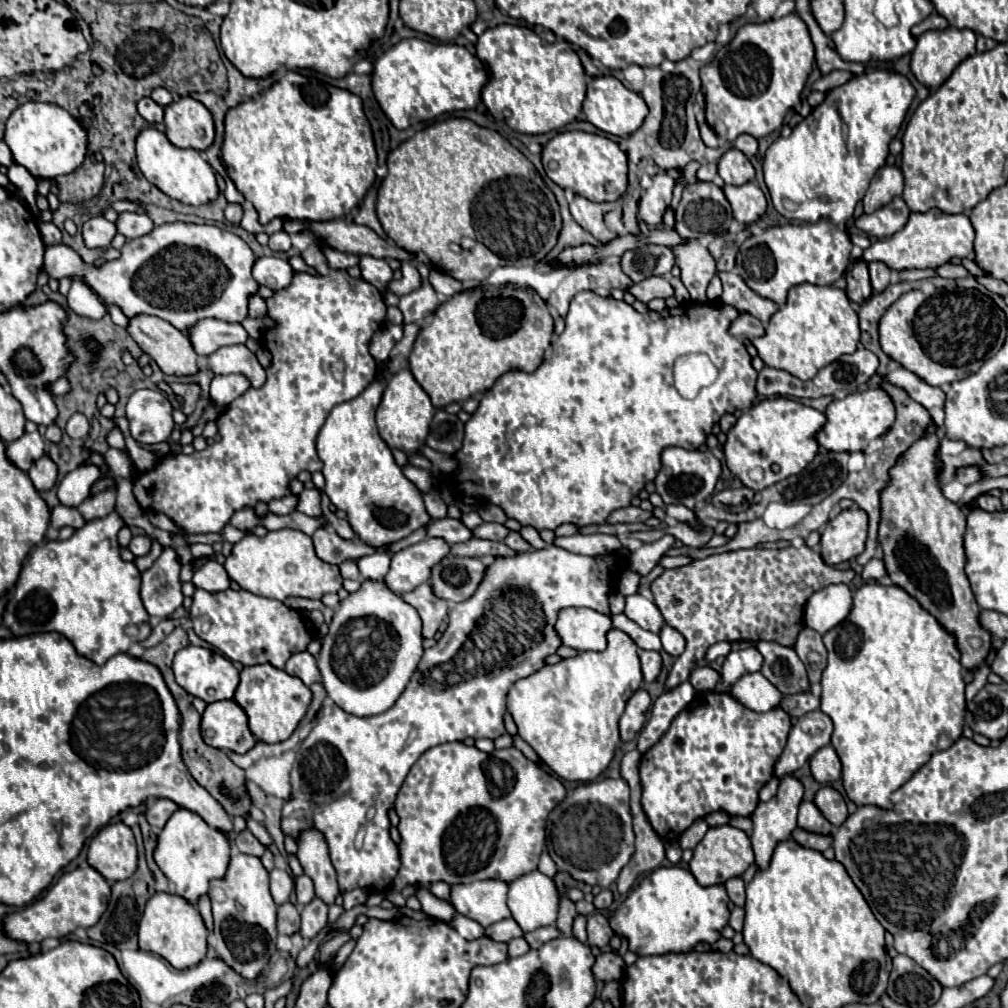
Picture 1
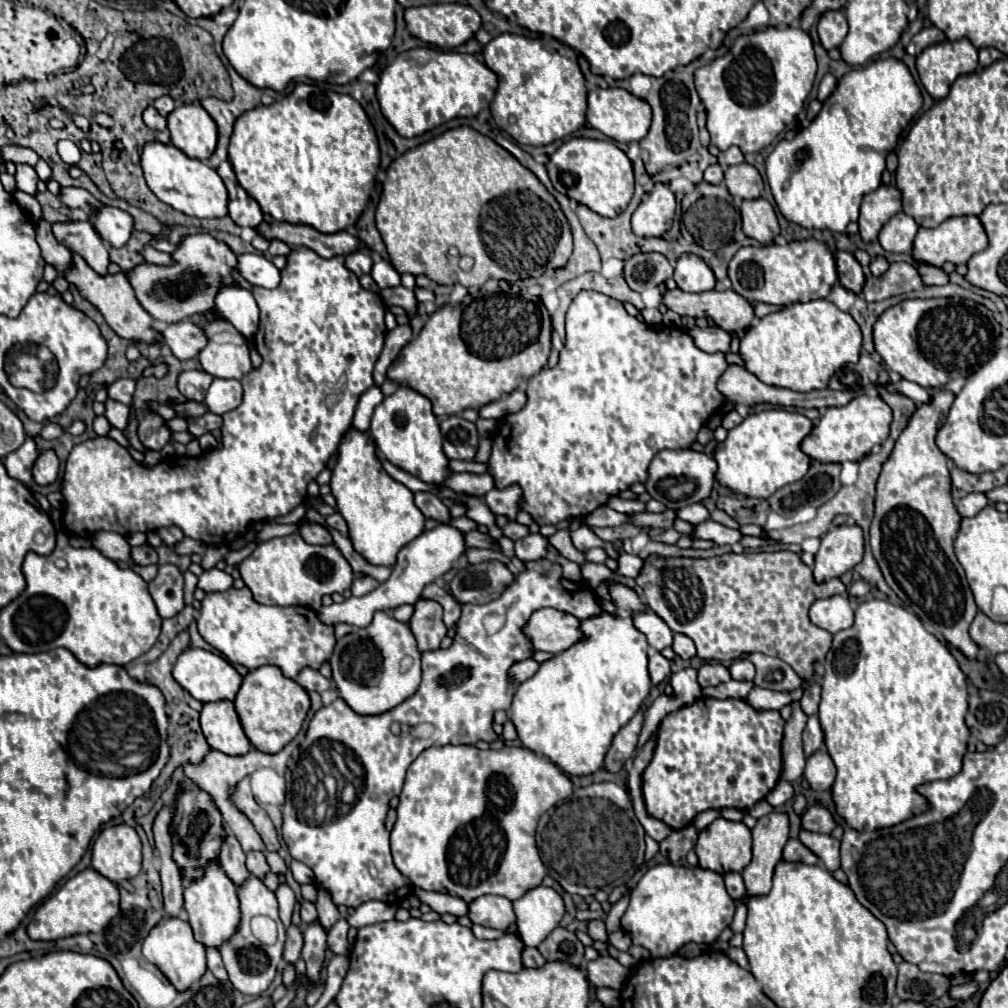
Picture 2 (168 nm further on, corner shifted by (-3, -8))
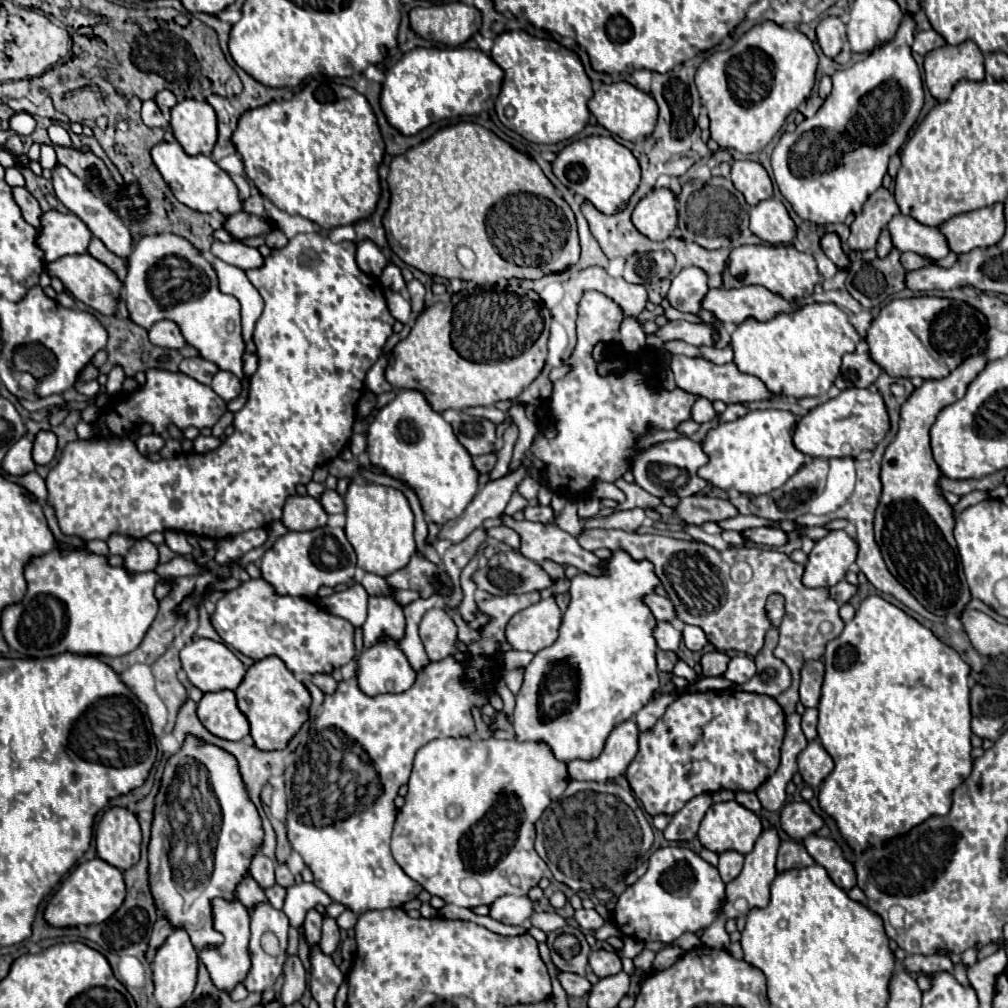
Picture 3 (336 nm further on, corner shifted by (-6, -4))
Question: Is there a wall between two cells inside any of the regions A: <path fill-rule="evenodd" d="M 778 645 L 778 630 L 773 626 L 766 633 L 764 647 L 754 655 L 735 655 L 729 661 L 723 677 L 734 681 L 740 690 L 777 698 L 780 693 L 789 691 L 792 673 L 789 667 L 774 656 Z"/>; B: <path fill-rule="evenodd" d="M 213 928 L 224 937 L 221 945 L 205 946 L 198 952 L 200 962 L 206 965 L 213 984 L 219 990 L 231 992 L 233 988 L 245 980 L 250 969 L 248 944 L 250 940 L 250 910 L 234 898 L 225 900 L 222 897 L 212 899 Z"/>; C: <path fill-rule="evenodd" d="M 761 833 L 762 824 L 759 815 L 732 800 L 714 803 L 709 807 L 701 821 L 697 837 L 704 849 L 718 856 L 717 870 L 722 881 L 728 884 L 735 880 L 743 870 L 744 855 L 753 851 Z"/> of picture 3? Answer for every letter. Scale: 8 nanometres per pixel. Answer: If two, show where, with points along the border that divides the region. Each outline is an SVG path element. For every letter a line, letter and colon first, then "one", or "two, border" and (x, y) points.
A: two, border (754, 658), (756, 670), (750, 678), (739, 686)
B: one
C: two, border (743, 855), (736, 850), (725, 850), (718, 856)

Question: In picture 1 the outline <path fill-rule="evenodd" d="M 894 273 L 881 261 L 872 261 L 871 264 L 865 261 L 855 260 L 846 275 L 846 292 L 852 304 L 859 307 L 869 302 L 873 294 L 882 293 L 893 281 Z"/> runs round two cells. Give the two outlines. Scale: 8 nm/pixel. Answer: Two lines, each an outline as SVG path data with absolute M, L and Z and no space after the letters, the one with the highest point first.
M855 260L846 275L846 292L852 304L859 307L873 298L874 291L871 286L868 263Z
M872 261L868 264L868 270L870 275L871 286L875 294L882 293L885 288L888 287L894 278L894 273L891 269L887 268L887 265L881 263L881 261Z

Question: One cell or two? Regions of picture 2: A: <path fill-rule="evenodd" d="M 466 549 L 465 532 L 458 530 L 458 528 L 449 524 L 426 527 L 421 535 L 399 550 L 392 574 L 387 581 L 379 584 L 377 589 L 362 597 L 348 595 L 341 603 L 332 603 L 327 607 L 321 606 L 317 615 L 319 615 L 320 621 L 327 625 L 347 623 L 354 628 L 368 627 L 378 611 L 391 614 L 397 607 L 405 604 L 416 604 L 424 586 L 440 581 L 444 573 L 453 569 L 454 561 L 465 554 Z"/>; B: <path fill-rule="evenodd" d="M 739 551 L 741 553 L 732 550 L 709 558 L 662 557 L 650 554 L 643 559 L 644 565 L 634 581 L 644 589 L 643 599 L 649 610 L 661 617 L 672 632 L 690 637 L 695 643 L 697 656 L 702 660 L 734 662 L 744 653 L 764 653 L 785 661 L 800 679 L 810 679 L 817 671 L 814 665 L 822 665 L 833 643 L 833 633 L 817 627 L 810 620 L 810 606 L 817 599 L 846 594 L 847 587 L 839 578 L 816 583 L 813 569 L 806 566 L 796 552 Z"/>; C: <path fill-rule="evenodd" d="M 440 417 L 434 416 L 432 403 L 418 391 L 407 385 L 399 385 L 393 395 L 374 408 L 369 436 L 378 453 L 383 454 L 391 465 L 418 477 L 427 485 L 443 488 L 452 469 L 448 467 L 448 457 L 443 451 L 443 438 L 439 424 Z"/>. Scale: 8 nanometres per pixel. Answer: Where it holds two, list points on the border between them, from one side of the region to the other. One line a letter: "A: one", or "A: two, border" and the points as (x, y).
A: one
B: one
C: one

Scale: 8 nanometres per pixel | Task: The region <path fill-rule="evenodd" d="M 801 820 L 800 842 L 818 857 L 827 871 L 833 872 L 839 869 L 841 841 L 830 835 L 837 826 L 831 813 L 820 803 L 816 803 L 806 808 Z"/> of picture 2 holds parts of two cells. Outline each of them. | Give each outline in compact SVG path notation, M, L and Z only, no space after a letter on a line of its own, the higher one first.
M820 803L807 807L801 820L803 832L830 834L837 826L831 813Z
M803 831L799 834L799 840L818 857L827 871L833 872L841 867L841 841L834 839L830 834Z

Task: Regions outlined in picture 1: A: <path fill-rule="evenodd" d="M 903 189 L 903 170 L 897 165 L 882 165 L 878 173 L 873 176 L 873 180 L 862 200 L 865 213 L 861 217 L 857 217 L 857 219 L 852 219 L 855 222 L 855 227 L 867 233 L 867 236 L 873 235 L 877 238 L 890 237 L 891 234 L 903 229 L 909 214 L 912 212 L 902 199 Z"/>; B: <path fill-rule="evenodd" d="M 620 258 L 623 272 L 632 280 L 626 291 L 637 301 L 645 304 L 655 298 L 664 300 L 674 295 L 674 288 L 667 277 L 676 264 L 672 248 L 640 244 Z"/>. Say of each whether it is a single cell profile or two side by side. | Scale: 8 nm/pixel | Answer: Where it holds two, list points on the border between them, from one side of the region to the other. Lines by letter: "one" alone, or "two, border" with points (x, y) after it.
A: two, border (901, 196), (895, 196), (885, 205), (870, 213), (865, 213)
B: two, border (666, 276), (653, 274), (632, 282)

